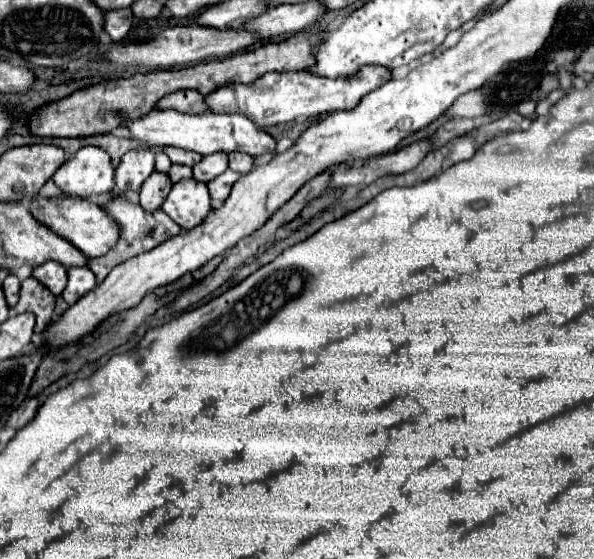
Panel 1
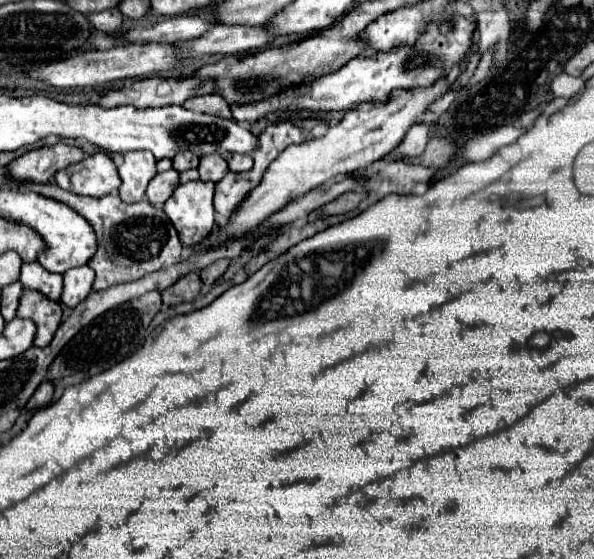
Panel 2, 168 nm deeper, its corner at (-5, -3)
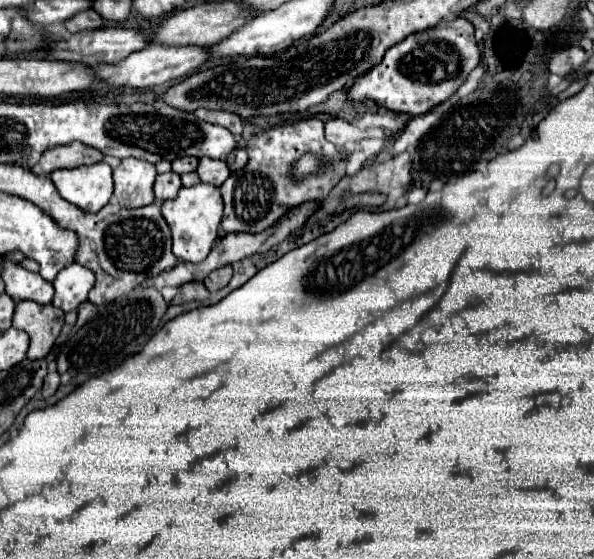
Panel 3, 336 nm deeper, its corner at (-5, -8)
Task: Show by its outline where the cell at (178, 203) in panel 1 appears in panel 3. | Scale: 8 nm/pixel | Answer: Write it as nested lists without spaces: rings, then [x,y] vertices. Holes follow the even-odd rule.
[[[202,182],[190,188],[180,188],[174,200],[166,200],[162,204],[162,216],[172,230],[172,252],[184,262],[202,262],[214,246],[214,240],[218,238],[218,228],[222,220],[220,190]]]

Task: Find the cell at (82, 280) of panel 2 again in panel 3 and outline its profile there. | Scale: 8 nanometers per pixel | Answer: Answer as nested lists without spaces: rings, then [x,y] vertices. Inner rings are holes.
[[[70,264],[58,272],[54,280],[54,300],[52,304],[64,312],[76,310],[84,300],[88,300],[88,292],[94,286],[94,272],[90,272],[82,264]]]

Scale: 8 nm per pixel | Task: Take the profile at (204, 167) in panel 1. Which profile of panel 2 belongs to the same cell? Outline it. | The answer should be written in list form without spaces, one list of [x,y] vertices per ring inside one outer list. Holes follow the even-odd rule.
[[[210,153],[210,155],[200,157],[198,171],[200,171],[200,179],[202,181],[214,181],[214,183],[218,183],[230,169],[228,169],[228,163],[226,163],[226,159],[222,155]]]

